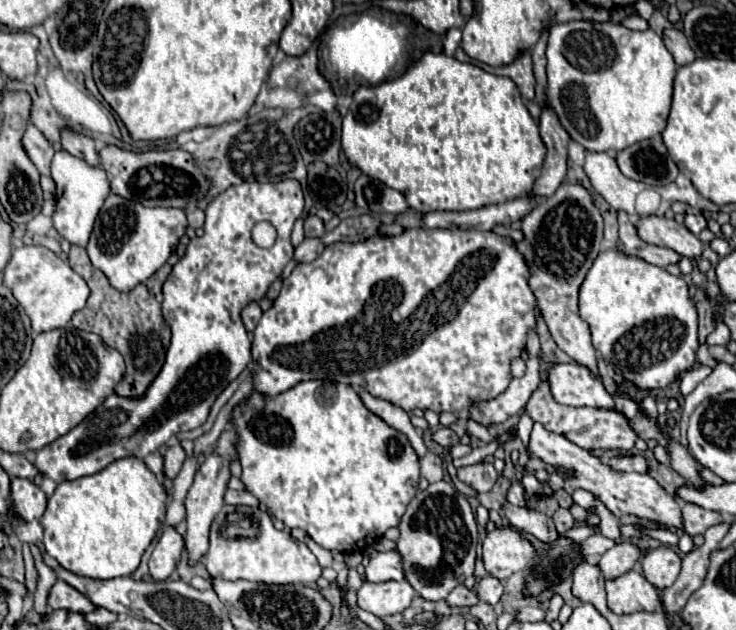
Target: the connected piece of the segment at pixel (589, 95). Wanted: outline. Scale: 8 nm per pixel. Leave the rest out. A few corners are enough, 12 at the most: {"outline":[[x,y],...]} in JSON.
{"outline":[[617,23],[549,29],[551,109],[587,151],[661,133],[677,65]]}

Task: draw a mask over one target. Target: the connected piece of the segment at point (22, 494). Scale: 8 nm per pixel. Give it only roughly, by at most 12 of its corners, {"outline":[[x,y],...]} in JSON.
{"outline":[[11,479],[11,515],[41,517],[45,493],[27,479]]}

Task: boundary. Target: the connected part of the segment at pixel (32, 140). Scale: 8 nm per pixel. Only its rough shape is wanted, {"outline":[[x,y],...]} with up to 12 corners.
{"outline":[[35,125],[21,137],[25,153],[49,175],[55,151]]}

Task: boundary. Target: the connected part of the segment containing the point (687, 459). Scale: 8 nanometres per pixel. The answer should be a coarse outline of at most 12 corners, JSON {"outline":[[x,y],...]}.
{"outline":[[669,439],[669,465],[691,485],[707,485],[685,445]]}

